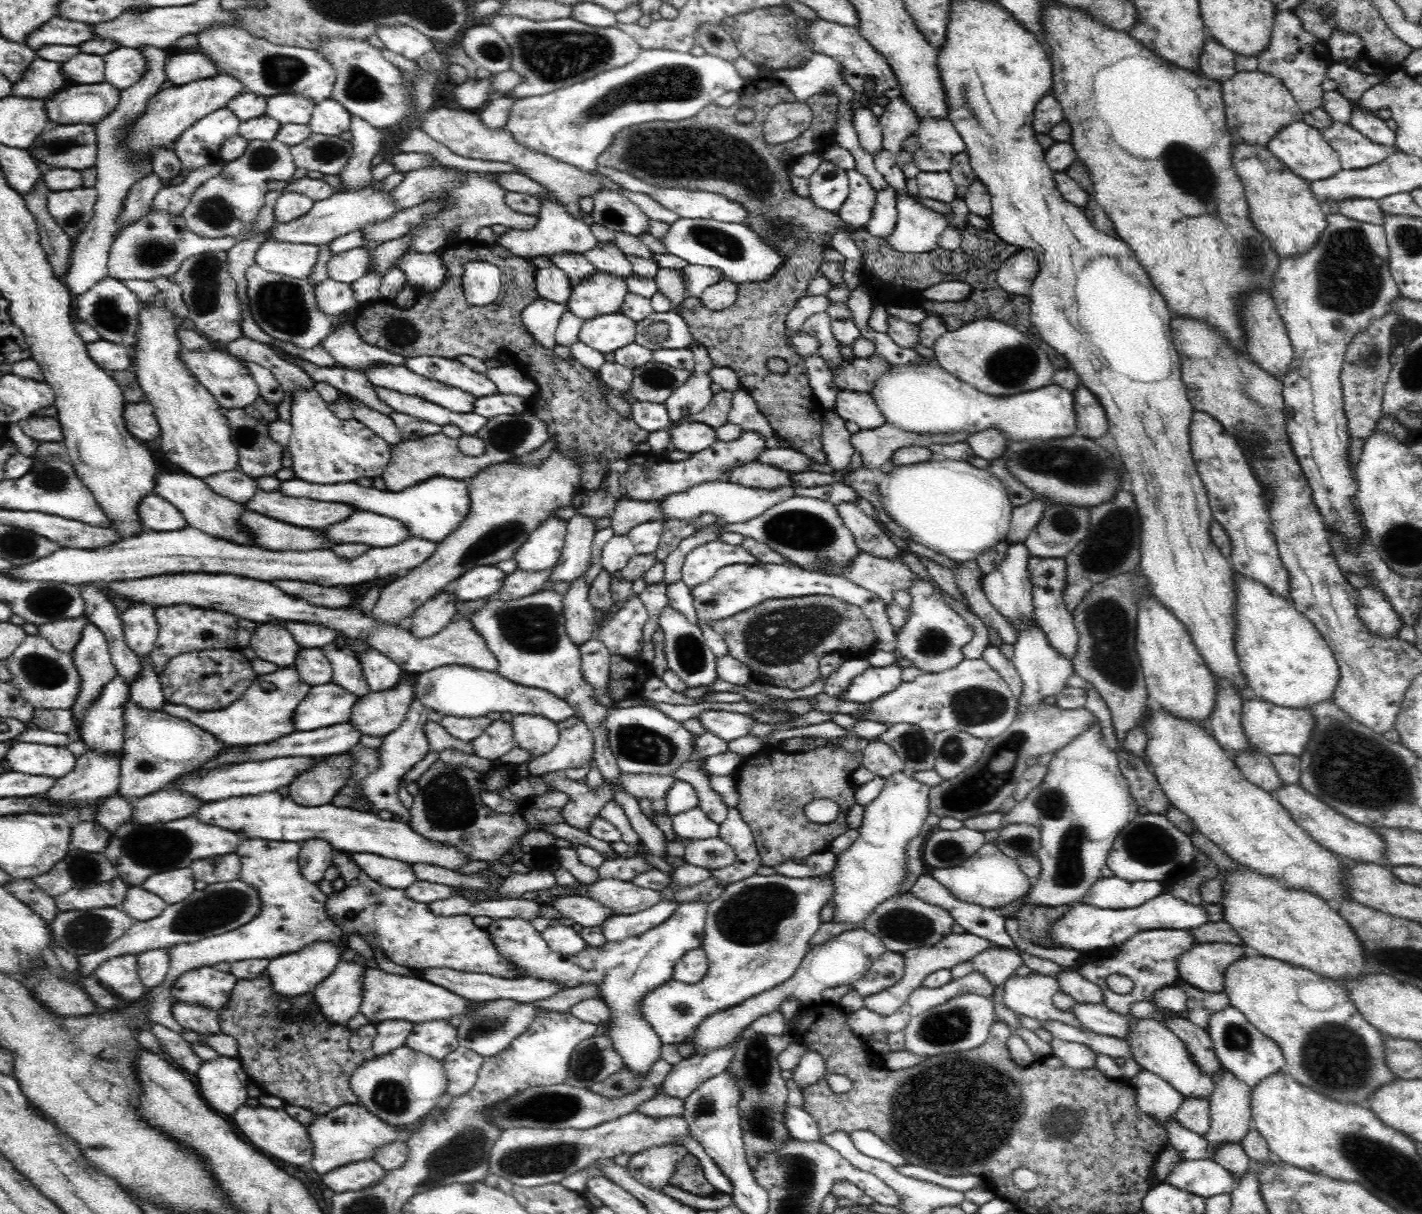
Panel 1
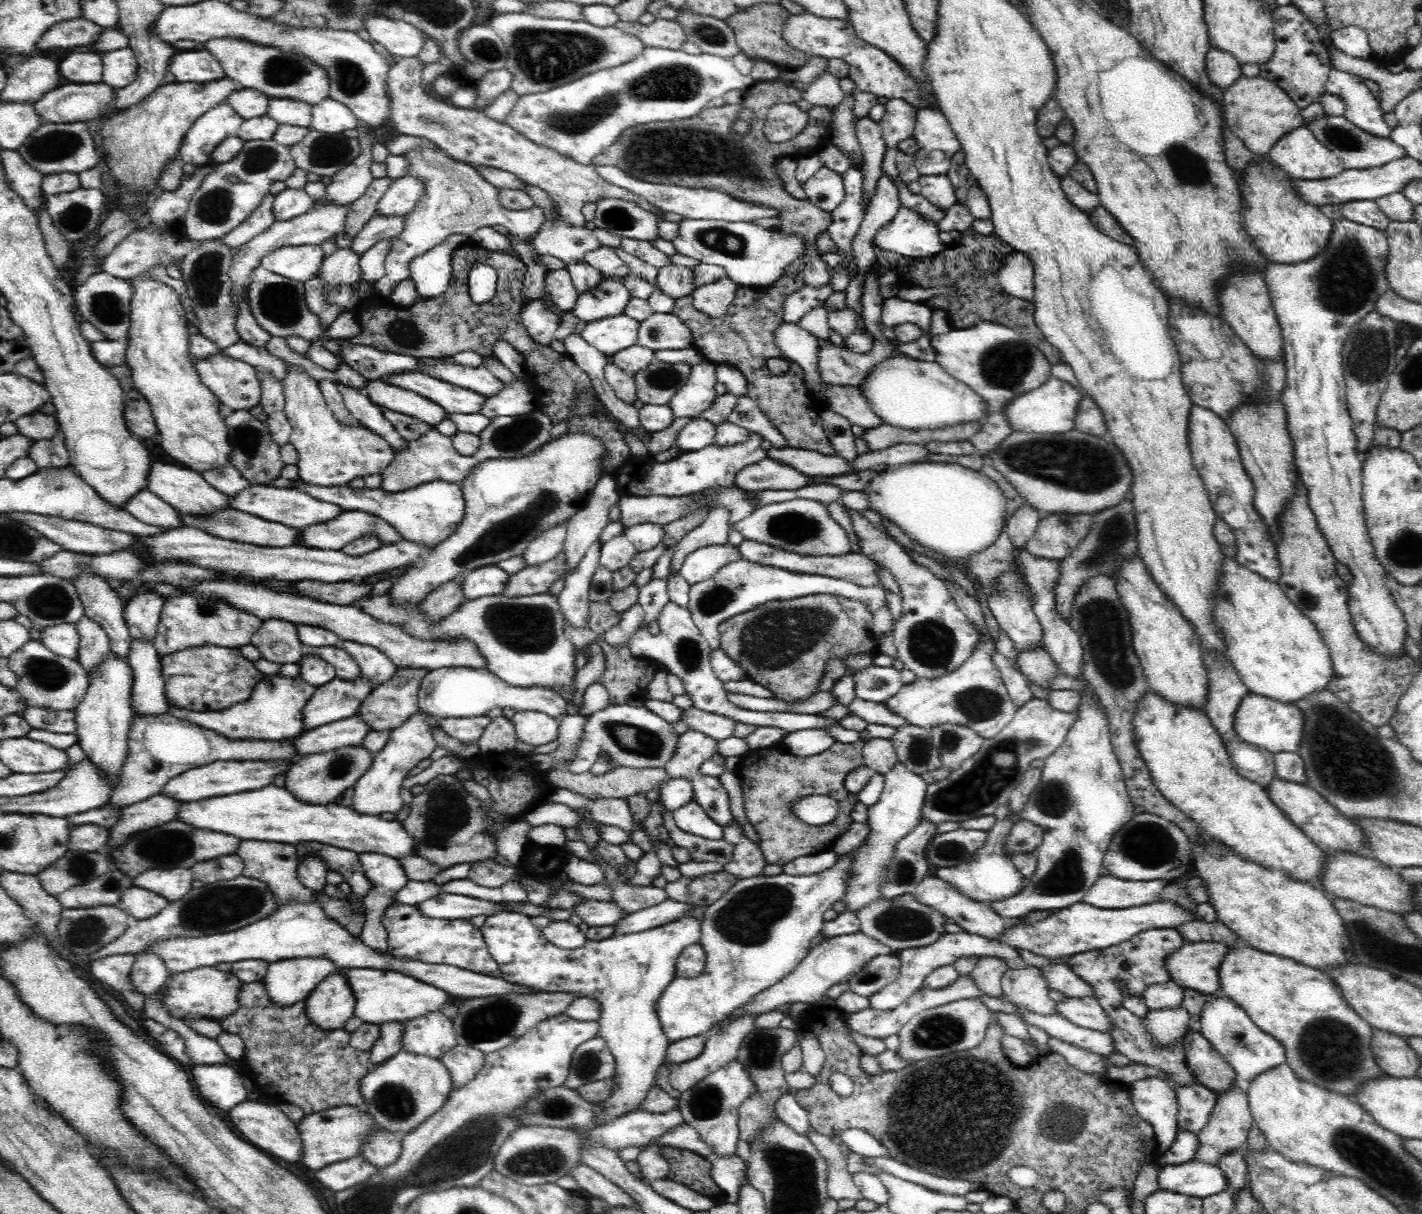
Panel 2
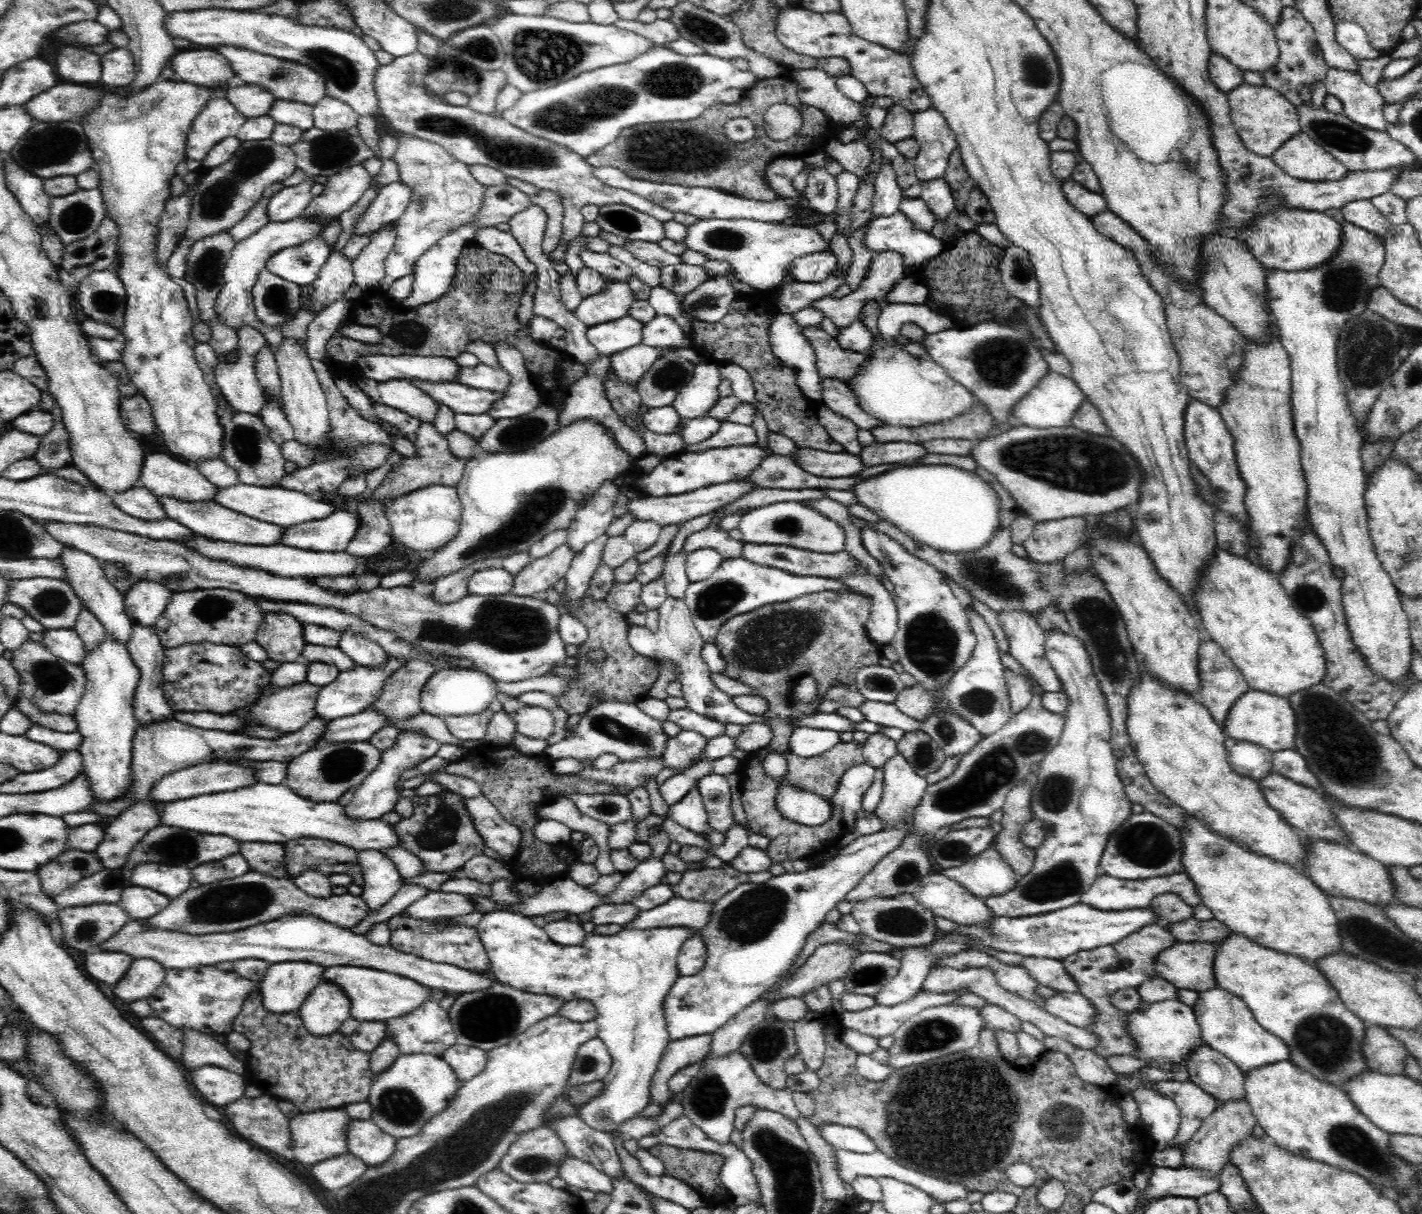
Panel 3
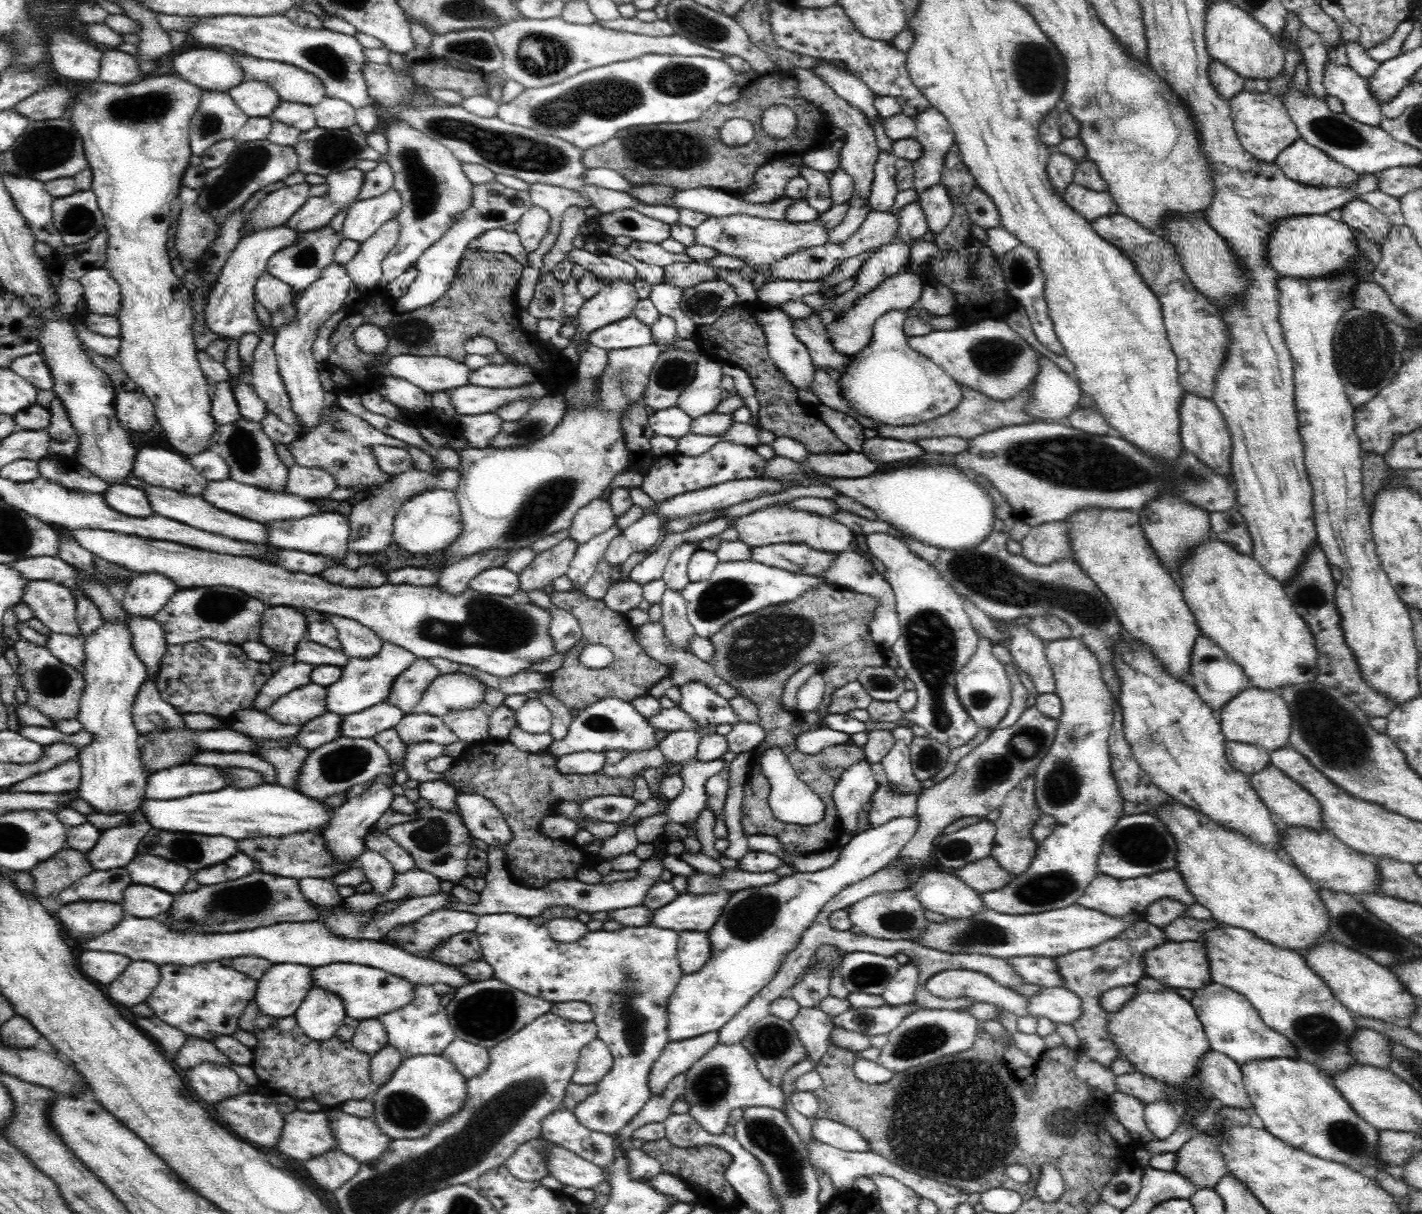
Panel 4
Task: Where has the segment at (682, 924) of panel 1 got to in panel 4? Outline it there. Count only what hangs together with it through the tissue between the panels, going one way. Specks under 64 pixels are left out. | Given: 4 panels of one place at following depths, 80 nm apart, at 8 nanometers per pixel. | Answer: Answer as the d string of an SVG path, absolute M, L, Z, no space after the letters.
M500 912L479 916L475 933L478 936L479 943L482 944L481 948L484 948L485 962L489 966L492 966L494 978L509 984L512 988L516 988L516 990L521 990L530 996L542 997L546 1000L550 1000L554 1004L578 1001L585 1002L591 1006L594 1013L593 1021L596 1023L598 1029L597 1037L604 1041L605 1045L608 1047L613 1058L613 1065L608 1071L608 1074L606 1074L600 1082L597 1082L596 1094L592 1094L592 1096L586 1098L584 1102L578 1104L578 1106L573 1108L572 1111L580 1121L580 1124L583 1124L586 1128L603 1132L604 1134L616 1134L616 1132L618 1132L623 1126L626 1126L634 1116L637 1116L641 1112L643 1106L652 1098L652 1095L649 1092L649 1074L652 1070L653 1064L658 1060L660 1053L671 1041L669 1038L669 1032L667 1031L666 1006L668 997L674 992L678 980L680 980L680 977L683 975L682 969L679 966L679 961L677 960L680 931L656 928L653 926L624 927L617 931L604 931L604 929L599 929L597 931L588 930L580 940L570 944L564 944L552 939L544 925L536 925L529 918L523 916L514 915L508 912Z

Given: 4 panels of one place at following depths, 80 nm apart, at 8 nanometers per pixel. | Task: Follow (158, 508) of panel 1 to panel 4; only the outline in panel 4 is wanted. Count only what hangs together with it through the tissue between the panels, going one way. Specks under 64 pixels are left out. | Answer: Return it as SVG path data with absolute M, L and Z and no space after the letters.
M116 484L108 488L104 498L110 508L117 510L120 514L136 518L148 518L156 515L146 491L126 484Z

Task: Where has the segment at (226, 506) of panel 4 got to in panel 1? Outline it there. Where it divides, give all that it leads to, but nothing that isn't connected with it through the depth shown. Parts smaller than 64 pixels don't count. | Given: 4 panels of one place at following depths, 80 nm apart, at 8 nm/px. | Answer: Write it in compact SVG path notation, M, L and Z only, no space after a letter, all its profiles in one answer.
M260 489L244 507L300 528L318 530L330 528L360 511L351 504L292 498L276 491L263 492Z

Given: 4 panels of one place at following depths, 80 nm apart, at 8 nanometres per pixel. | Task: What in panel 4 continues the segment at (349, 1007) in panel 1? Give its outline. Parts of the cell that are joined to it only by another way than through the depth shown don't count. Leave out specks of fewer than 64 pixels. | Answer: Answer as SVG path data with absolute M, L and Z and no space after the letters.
M314 987L294 1015L308 1038L326 1042L342 1026L347 1012L344 1001L336 993Z

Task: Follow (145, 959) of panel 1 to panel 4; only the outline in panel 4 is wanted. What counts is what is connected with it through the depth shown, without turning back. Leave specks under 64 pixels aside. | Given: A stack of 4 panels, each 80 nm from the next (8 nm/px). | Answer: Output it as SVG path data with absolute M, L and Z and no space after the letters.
M146 960L132 961L126 970L110 983L107 996L111 1002L135 1008L140 1002L145 1002L160 981L160 966Z

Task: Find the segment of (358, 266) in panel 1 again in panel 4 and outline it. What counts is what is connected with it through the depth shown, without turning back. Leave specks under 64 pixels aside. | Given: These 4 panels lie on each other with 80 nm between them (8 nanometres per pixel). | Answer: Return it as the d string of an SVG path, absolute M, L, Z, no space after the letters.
M336 261L330 262L320 278L313 282L305 291L297 295L296 308L298 309L298 319L296 322L277 329L274 351L276 352L277 368L279 376L286 388L289 396L292 412L297 417L300 426L300 434L304 436L310 431L315 431L316 427L322 424L322 416L327 416L324 393L321 382L319 381L319 371L317 370L316 360L312 357L312 344L316 336L316 328L320 322L326 322L326 318L343 306L344 298L350 292L353 281L346 270L345 265L338 264Z

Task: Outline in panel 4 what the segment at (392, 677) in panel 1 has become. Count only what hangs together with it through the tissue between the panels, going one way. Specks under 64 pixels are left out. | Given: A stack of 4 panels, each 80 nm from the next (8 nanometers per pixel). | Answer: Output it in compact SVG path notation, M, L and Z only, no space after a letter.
M338 616L330 618L330 623L338 631L341 650L347 657L369 659L379 655L384 641L370 628Z

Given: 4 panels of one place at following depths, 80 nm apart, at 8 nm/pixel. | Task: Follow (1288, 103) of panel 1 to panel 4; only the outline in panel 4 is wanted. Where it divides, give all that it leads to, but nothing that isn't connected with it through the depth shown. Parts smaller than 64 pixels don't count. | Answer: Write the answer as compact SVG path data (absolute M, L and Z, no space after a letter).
M1242 88L1229 100L1233 125L1242 146L1253 154L1258 160L1274 162L1278 152L1292 145L1298 138L1299 132L1287 108L1283 105L1283 99L1272 91L1250 92Z

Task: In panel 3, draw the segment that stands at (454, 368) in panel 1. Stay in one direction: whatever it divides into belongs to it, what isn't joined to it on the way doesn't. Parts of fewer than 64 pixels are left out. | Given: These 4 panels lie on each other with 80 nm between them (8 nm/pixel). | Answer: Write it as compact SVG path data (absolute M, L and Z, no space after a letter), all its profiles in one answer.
M481 363L472 368L459 366L458 375L455 377L456 384L484 392L502 393L506 391L506 388L509 388L510 382L511 376L504 368L497 370Z

